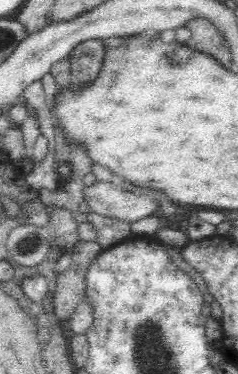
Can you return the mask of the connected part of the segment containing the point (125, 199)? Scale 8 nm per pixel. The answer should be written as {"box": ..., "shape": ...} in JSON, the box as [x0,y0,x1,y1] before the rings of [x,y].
{"box":[83,180,161,223],"shape":[[[98,180],[83,187],[83,201],[94,214],[130,223],[152,216],[161,208],[153,196],[136,195],[122,189],[119,184]]]}

